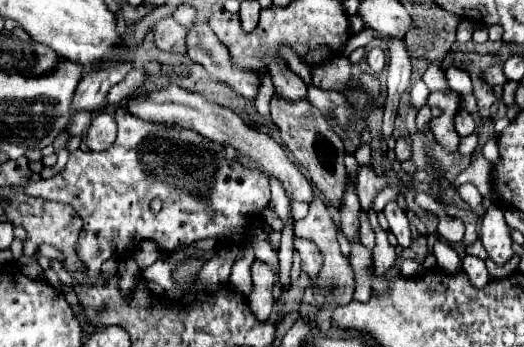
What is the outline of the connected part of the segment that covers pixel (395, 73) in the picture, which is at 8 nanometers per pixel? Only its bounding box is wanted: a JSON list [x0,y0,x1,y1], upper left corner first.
[383,36,411,138]

